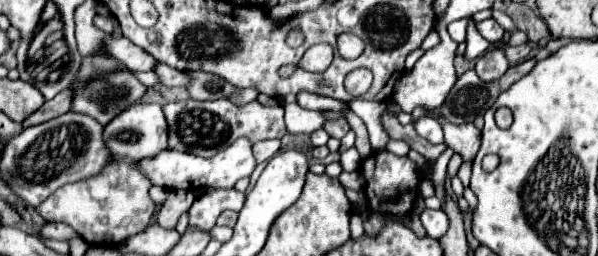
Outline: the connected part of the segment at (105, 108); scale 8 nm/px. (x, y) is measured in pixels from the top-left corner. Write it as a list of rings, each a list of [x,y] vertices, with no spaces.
[[[130,71],[110,73],[104,79],[92,81],[88,87],[84,87],[80,81],[74,81],[72,89],[72,111],[86,113],[100,125],[106,125],[120,111],[140,101],[146,91],[146,87]]]

